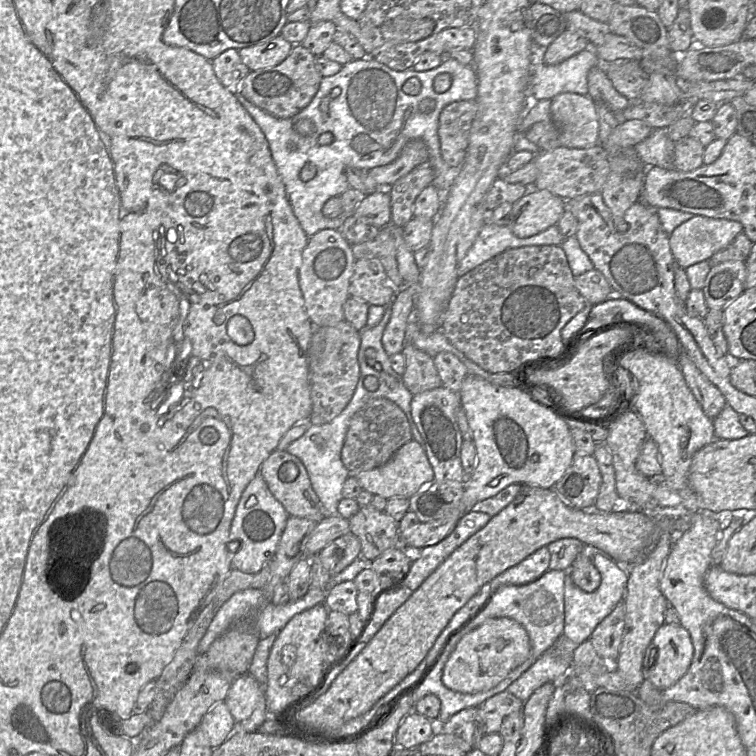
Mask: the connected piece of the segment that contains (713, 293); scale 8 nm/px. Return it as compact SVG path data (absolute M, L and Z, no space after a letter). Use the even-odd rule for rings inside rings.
M726 261L711 267L702 292L709 310L723 310L745 290L746 261Z

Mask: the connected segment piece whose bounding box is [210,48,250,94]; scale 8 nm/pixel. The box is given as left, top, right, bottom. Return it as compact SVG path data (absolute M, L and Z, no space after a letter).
M228 49L210 60L217 78L231 93L240 93L240 84L250 69L242 62L238 49Z

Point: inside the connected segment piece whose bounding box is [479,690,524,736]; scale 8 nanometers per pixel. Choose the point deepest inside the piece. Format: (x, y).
(493, 711)

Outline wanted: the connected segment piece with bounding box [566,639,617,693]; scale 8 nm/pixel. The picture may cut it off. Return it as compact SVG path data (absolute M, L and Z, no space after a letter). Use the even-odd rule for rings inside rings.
M590 639L582 642L575 649L571 670L566 677L575 677L581 681L582 687L592 693L597 688L596 678L606 672L617 670L617 660L601 657Z

